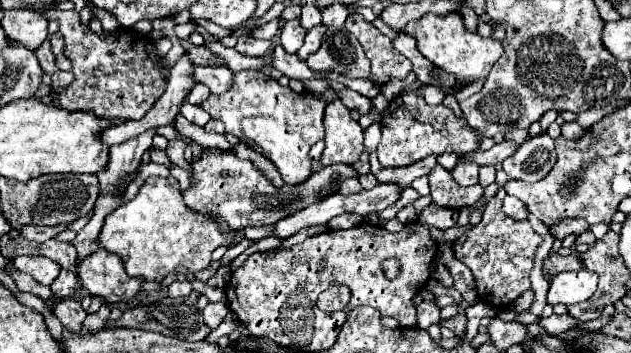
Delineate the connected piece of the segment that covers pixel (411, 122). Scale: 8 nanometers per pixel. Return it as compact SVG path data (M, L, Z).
M406 92L400 94L396 100L382 114L382 140L378 146L378 160L382 166L408 166L416 160L426 158L428 154L442 154L442 152L456 152L466 154L478 148L480 134L474 134L460 118L452 114L450 108L438 104L428 106L422 96Z

